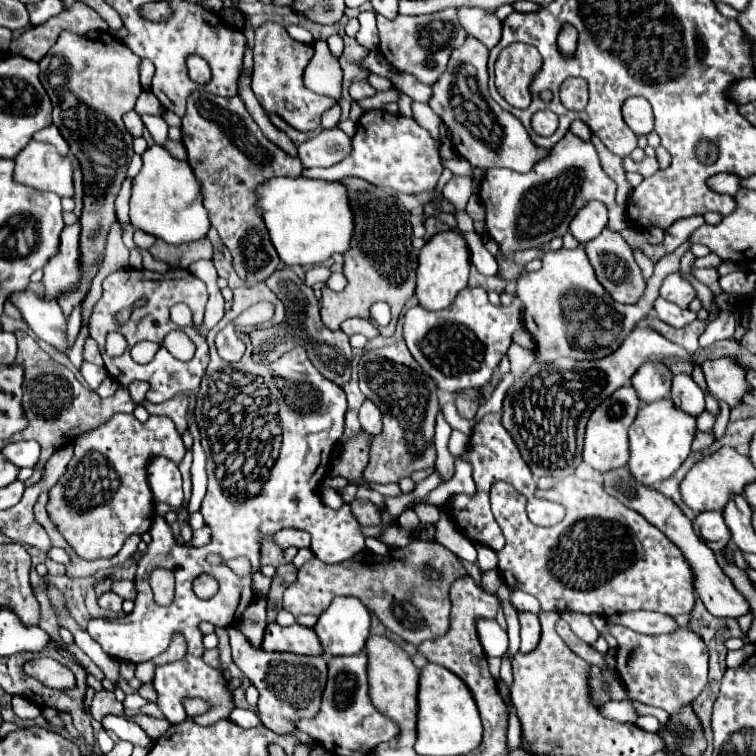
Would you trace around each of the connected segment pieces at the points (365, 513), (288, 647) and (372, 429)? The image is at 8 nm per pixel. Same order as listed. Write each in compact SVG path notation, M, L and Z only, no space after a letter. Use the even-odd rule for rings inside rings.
M352 501L352 515L356 517L356 521L362 527L370 527L370 525L380 525L382 517L380 517L380 509L368 501Z
M270 623L266 627L264 643L266 651L290 651L298 655L324 655L324 649L318 641L318 635L312 627L302 627L298 623L290 627L280 627L278 623Z
M364 401L360 407L360 425L364 431L370 435L378 435L382 431L382 421L380 421L380 409L372 401Z

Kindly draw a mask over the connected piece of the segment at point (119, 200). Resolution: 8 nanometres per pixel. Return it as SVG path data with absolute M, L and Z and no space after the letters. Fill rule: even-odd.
M126 179L124 183L122 183L122 189L120 189L120 193L118 193L118 197L116 197L116 217L118 217L118 221L124 225L126 221L128 221L128 199L130 199L130 185L132 181L130 179Z

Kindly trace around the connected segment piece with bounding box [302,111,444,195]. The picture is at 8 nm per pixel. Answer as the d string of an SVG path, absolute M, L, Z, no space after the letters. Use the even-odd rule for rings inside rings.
M366 111L358 121L358 131L352 139L352 153L338 165L332 165L330 169L304 169L302 175L326 181L358 177L376 187L390 187L398 193L418 195L436 187L442 169L444 167L440 163L434 139L414 119L392 115L386 111Z

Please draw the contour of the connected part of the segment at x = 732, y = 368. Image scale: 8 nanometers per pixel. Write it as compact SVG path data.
M730 357L712 359L712 363L702 363L706 385L710 395L716 401L728 403L728 407L736 407L744 401L744 397L752 391L750 383L746 381L746 367L738 365Z

